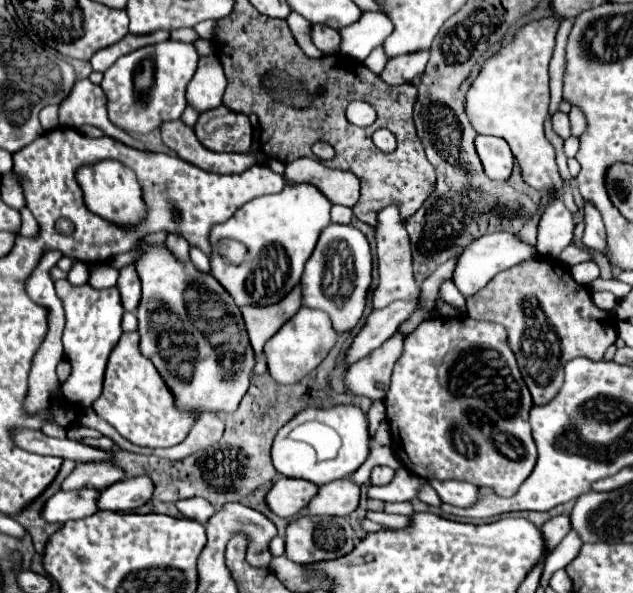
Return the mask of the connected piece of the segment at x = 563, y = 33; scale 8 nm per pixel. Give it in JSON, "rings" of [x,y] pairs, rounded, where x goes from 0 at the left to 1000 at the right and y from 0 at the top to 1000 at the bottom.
{"rings":[[[897,29],[888,35],[882,59],[878,59],[878,83],[869,103],[869,184],[866,194],[878,191],[888,174],[888,143],[891,143],[891,116],[894,116],[894,69],[900,59],[900,49],[907,42],[907,32]]]}

